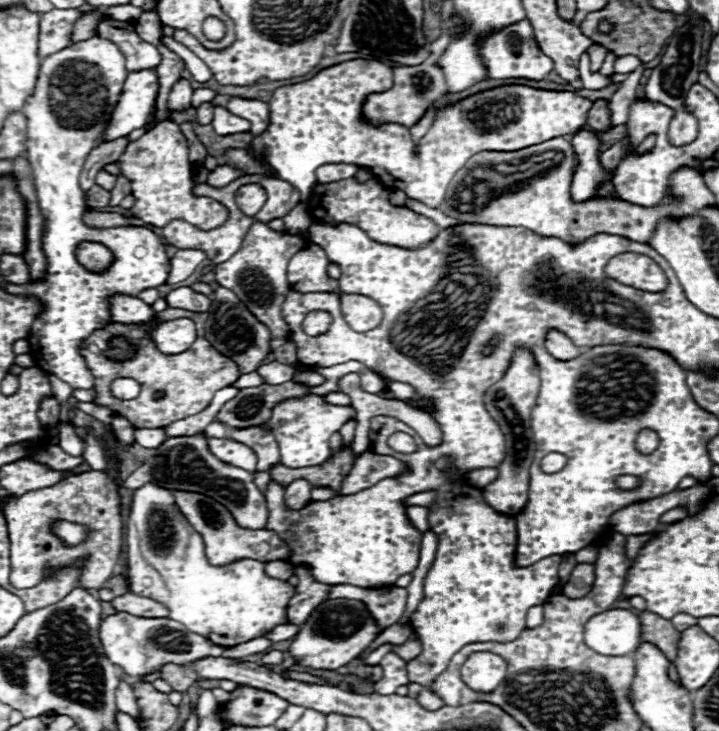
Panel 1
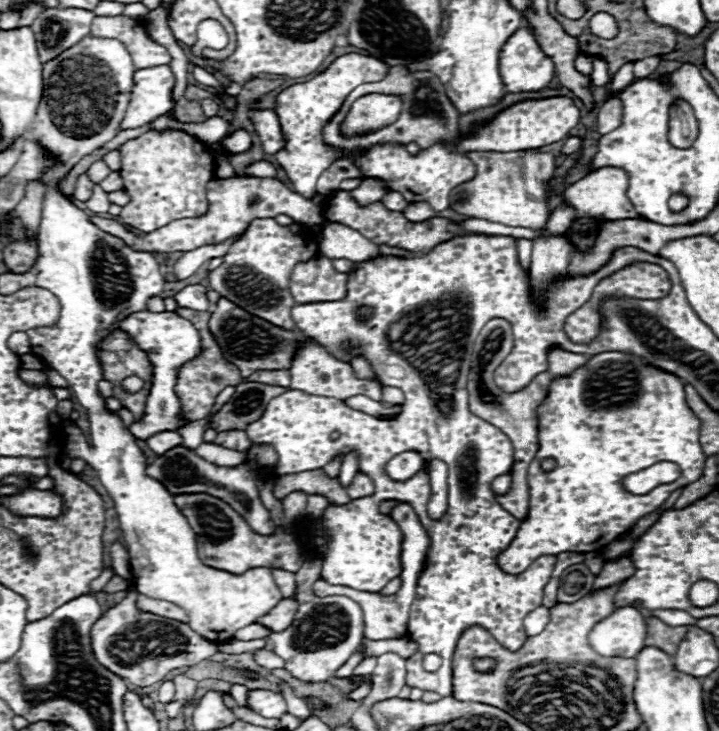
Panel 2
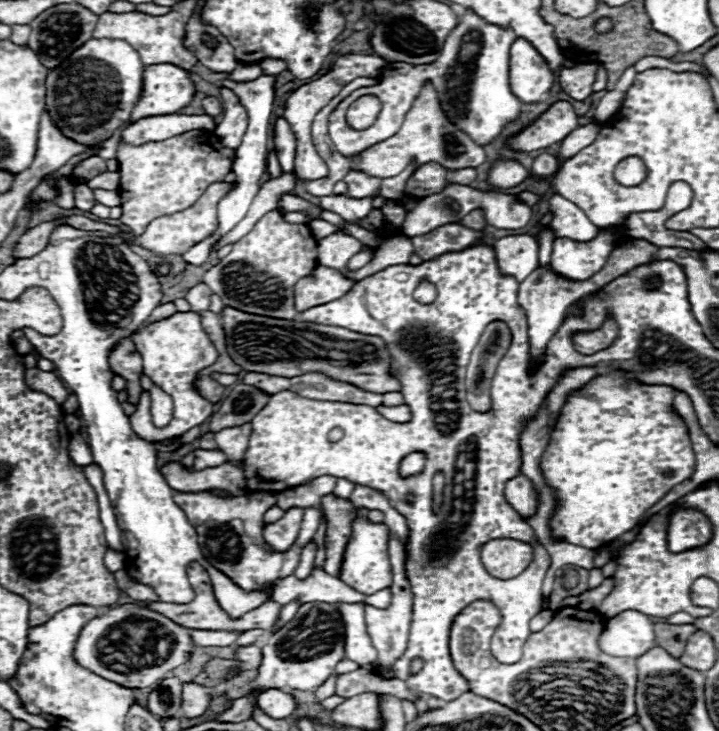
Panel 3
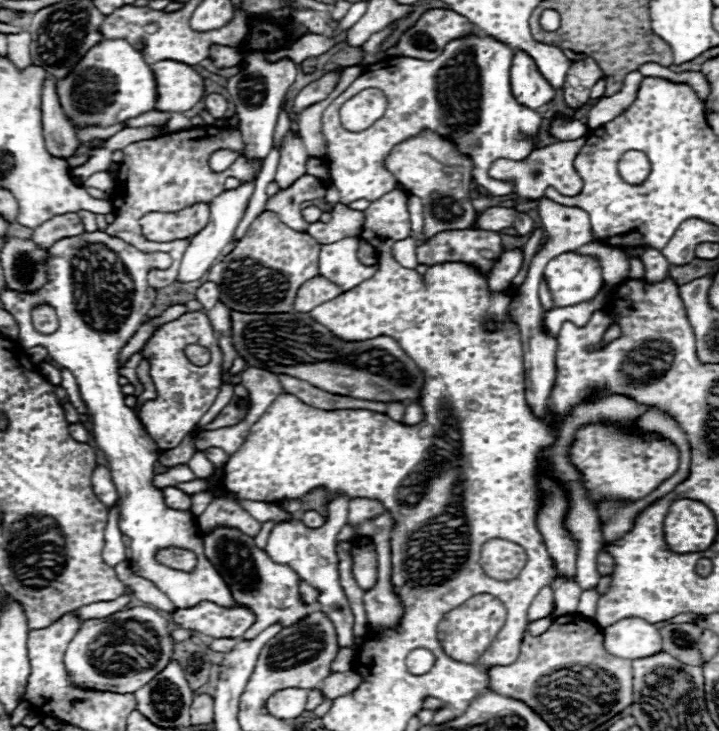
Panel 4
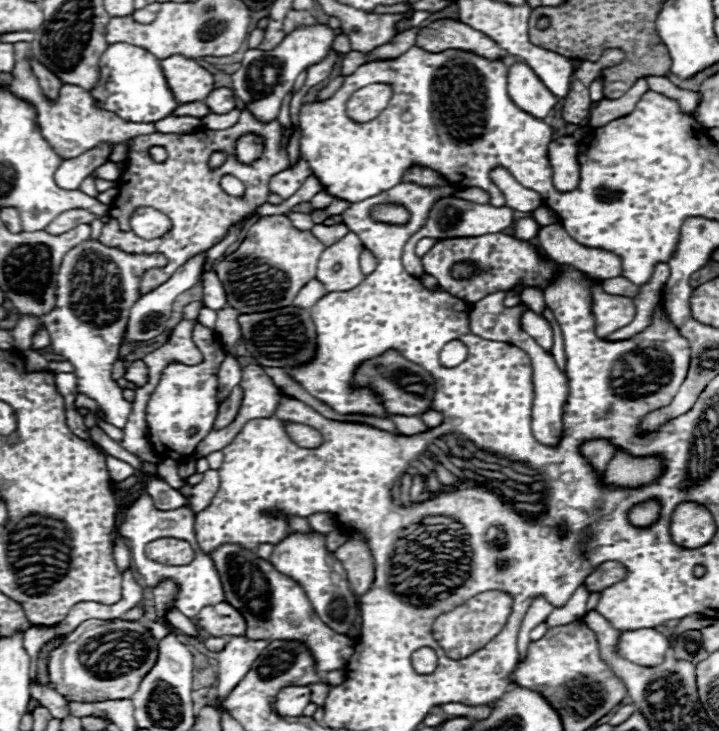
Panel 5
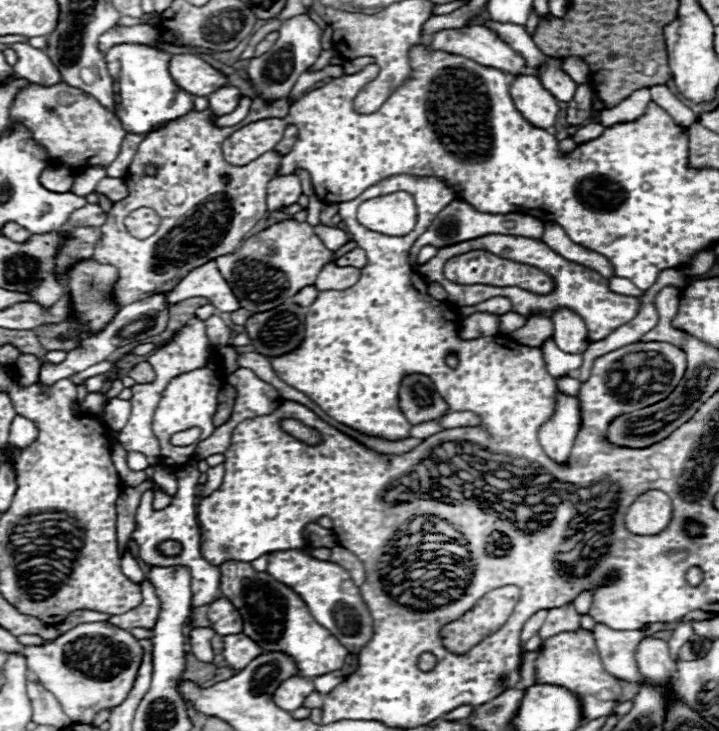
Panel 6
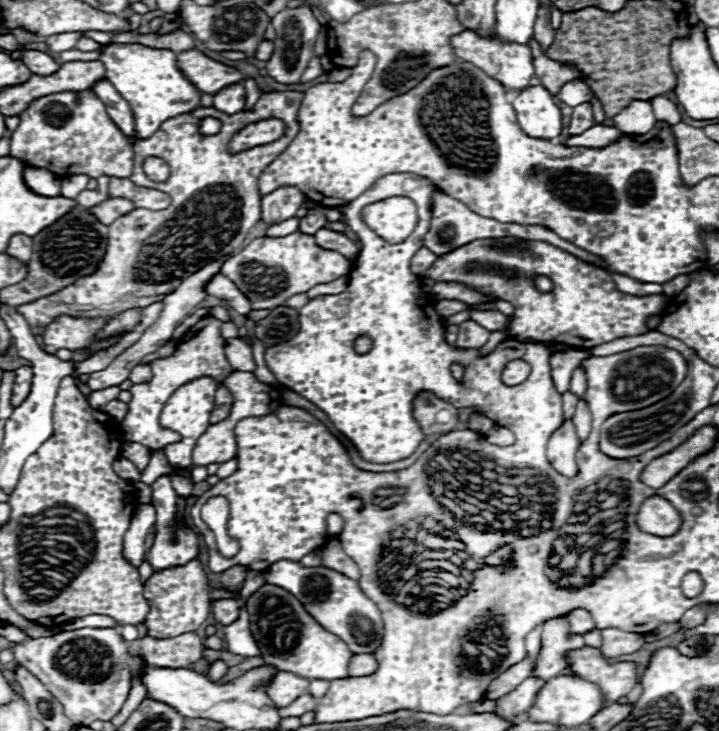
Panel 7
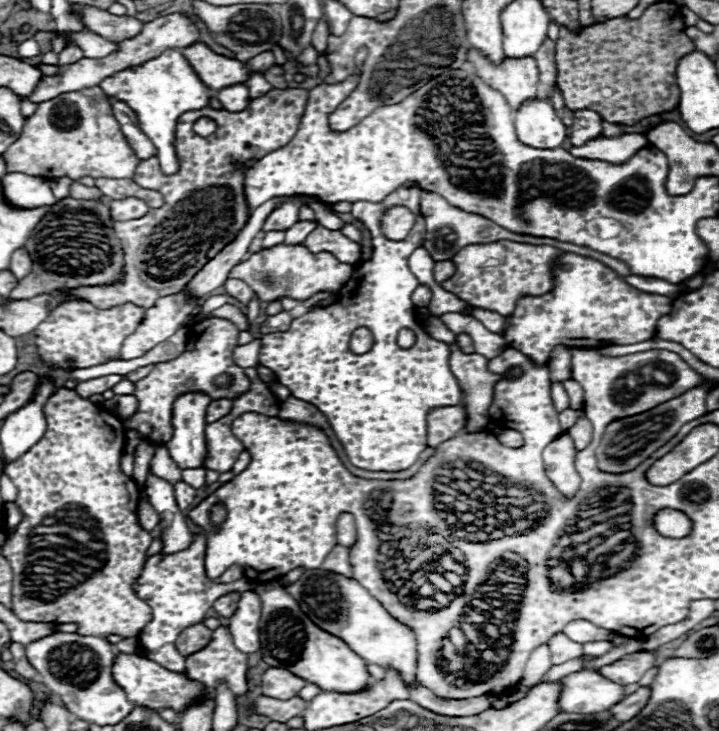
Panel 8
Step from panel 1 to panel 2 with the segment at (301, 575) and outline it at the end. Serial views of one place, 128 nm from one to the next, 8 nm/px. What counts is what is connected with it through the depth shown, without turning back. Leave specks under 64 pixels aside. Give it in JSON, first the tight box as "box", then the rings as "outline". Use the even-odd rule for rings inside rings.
{"box":[256,598,298,632],"outline":[[[286,598],[286,600],[280,600],[266,616],[262,616],[262,620],[256,620],[256,622],[266,626],[272,632],[280,632],[292,624],[296,610],[298,610],[298,602],[292,598]]]}

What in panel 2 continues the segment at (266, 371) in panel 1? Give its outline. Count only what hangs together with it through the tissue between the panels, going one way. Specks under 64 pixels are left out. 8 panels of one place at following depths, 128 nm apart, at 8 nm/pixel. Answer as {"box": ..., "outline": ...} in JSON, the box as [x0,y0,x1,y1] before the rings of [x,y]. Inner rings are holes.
{"box":[248,370,290,388],"outline":[[[282,370],[282,372],[254,372],[254,376],[248,376],[248,380],[268,384],[268,386],[290,388],[290,372],[286,372],[286,370]]]}

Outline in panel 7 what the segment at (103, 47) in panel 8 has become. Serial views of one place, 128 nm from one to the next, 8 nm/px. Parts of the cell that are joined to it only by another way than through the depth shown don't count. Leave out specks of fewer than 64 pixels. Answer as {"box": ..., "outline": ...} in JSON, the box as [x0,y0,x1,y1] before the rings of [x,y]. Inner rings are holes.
{"box":[100,44,202,180],"outline":[[[110,44],[100,54],[100,62],[106,68],[106,78],[122,98],[128,100],[136,118],[138,138],[154,136],[162,122],[200,106],[202,92],[198,92],[176,68],[176,52],[172,50],[158,50],[142,44]],[[153,159],[152,163],[144,163],[144,172],[152,180],[166,180],[170,168],[162,159]]]}

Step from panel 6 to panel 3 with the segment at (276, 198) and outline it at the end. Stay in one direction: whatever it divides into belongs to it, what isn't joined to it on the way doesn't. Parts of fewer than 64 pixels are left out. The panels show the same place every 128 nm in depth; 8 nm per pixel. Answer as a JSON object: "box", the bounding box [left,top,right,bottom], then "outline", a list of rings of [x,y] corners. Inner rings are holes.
{"box":[274,118,296,174],"outline":[[[284,118],[276,120],[274,126],[274,148],[278,152],[278,162],[284,174],[294,172],[294,158],[296,158],[296,138],[292,134],[290,124]]]}

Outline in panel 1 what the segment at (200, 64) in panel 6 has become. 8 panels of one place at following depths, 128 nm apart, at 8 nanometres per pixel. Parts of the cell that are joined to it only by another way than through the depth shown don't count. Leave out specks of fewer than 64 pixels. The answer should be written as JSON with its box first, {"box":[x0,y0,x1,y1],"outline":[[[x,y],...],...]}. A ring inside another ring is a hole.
{"box":[104,70,160,140],"outline":[[[156,70],[130,72],[104,138],[116,140],[128,136],[132,130],[142,128],[150,120],[150,114],[156,106],[158,90],[160,78]]]}

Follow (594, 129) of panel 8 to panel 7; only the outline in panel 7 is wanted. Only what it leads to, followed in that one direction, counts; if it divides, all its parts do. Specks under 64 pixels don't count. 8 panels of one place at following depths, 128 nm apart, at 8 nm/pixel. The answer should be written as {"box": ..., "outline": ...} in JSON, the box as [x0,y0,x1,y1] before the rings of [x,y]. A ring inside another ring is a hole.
{"box":[570,104,594,136],"outline":[[[578,104],[578,108],[574,108],[572,112],[572,120],[570,120],[570,136],[578,136],[582,132],[586,132],[588,128],[592,128],[594,122],[594,114],[592,114],[592,104]]]}

